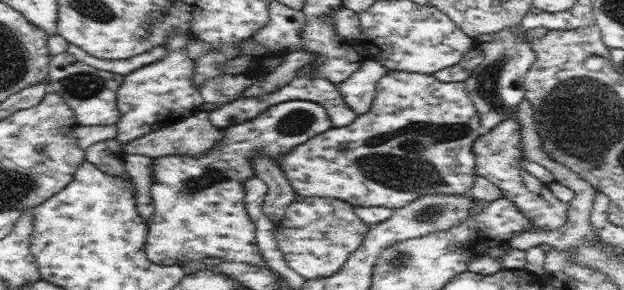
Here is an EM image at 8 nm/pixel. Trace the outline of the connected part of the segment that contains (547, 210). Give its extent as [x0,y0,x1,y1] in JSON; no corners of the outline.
[473,108,570,231]

